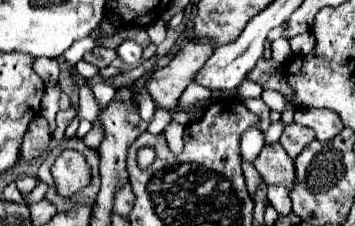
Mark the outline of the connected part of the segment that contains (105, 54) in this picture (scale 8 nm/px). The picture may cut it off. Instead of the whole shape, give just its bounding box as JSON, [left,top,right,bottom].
[83,47,117,69]

